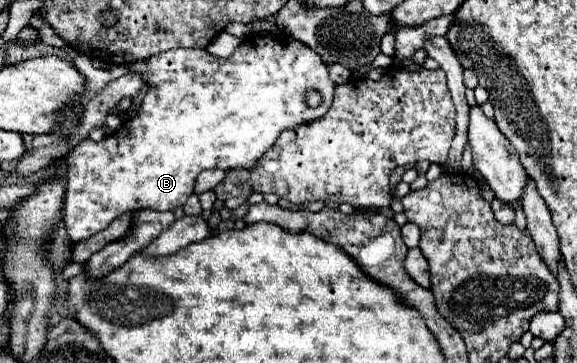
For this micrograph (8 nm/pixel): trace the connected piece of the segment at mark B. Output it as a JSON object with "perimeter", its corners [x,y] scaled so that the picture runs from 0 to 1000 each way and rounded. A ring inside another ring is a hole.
{"perimeter":[[[433,94],[399,160],[371,154],[357,132],[305,132],[246,171],[232,171],[222,187],[243,193],[253,215],[250,226],[260,231],[239,314],[215,336],[198,369],[177,380],[173,391],[149,380],[118,424],[111,628],[121,678],[177,639],[184,623],[191,623],[191,612],[229,579],[281,584],[319,567],[336,523],[340,485],[350,468],[440,457],[458,413],[482,386],[489,358],[558,325],[579,264],[579,226],[568,215],[568,187],[558,160],[530,121],[496,99],[478,110],[478,99],[458,94],[454,110],[451,94]],[[530,248],[562,253],[562,275],[551,298],[534,298],[527,287]]]}

